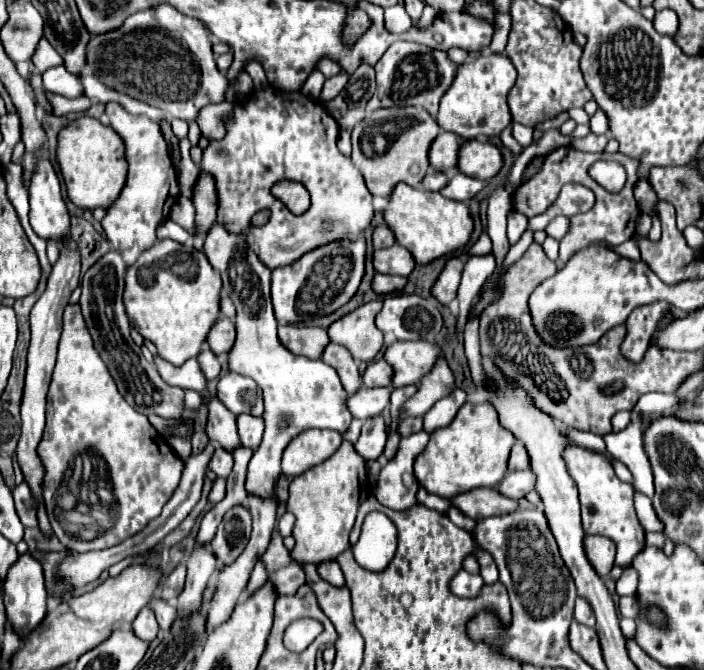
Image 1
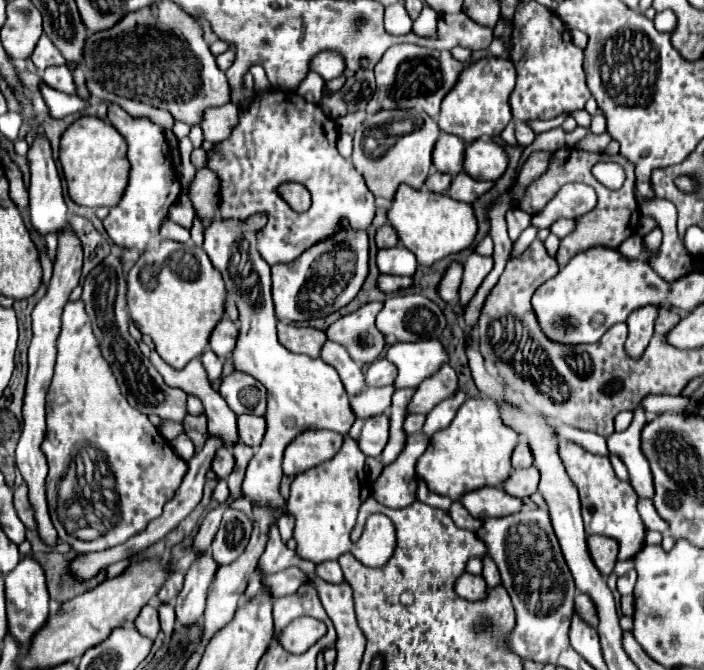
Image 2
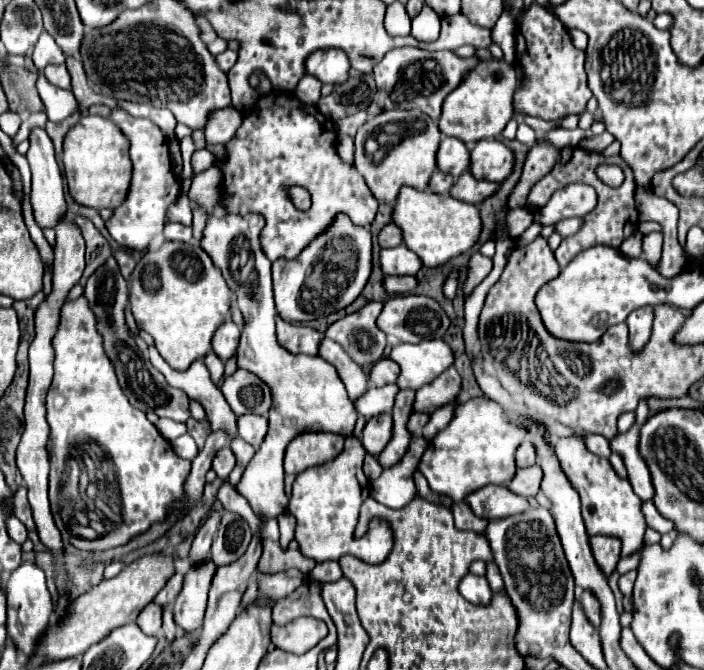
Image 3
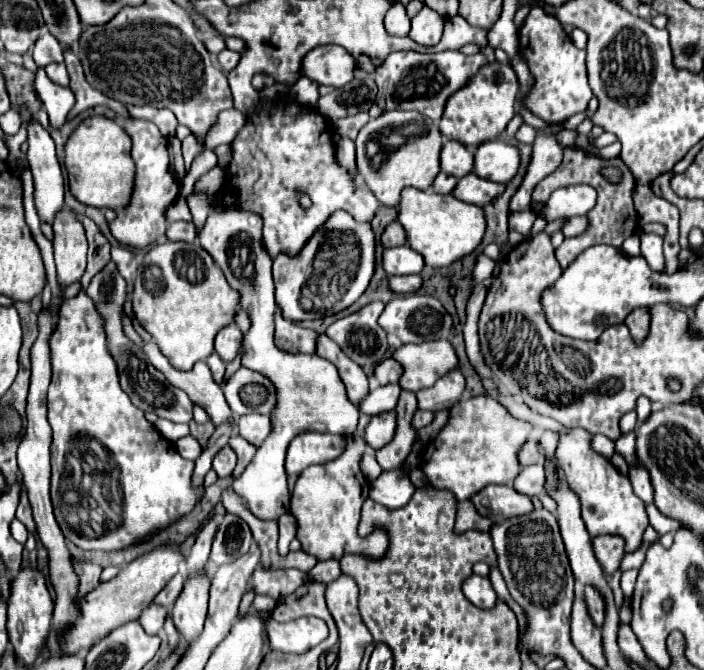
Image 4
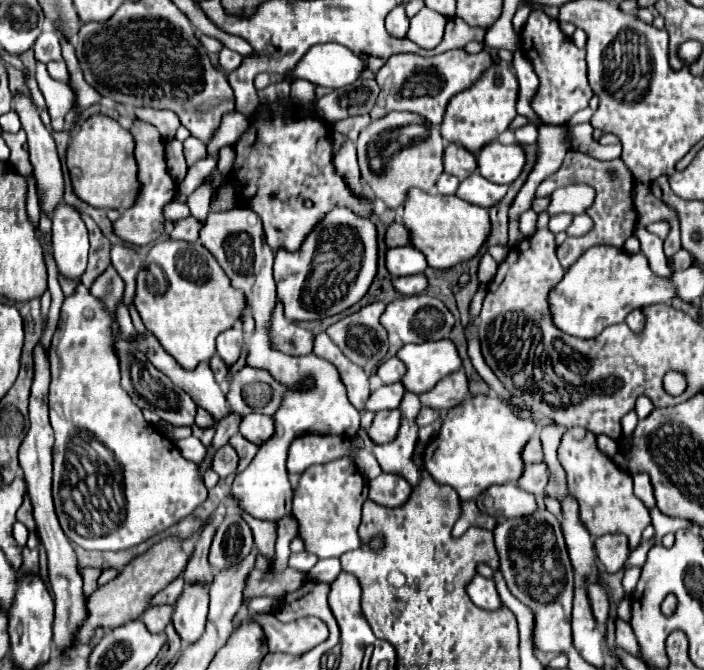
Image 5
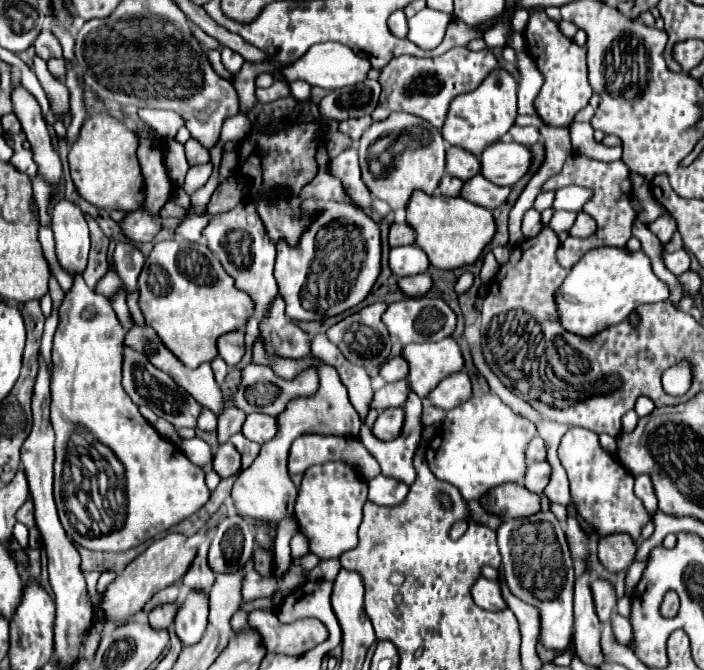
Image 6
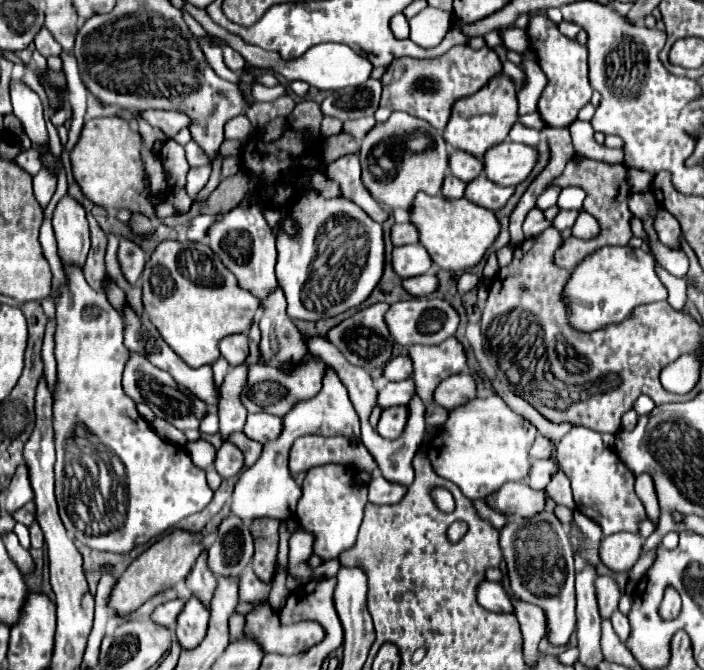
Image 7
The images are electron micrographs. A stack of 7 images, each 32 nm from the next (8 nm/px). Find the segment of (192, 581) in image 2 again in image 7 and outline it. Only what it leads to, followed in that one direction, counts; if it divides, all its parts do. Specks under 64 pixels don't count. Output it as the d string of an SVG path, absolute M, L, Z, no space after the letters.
M190 596L184 612L180 612L180 620L176 626L176 640L182 650L194 650L206 636L208 630L208 610L200 604L198 598Z

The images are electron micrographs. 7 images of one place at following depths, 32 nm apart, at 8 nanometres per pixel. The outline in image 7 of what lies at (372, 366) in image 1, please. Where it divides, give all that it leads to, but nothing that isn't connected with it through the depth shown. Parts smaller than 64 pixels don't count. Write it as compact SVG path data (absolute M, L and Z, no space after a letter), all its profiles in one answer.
M402 352L398 358L392 358L384 366L384 378L390 382L400 382L400 380L412 378L412 360L410 360L408 352Z

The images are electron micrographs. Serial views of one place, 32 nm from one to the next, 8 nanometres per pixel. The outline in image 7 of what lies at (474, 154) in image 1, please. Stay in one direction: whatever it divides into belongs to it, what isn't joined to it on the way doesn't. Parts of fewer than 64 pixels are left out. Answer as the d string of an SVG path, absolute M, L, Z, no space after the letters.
M502 142L484 154L486 176L500 186L518 186L538 162L538 150L526 144Z

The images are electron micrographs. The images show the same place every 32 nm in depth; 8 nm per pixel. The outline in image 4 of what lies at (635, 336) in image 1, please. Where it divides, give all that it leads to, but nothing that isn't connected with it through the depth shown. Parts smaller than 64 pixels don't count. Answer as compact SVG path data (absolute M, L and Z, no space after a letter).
M636 308L636 312L632 312L628 316L628 320L624 320L624 322L630 328L636 342L644 340L646 332L648 332L648 310L646 308Z

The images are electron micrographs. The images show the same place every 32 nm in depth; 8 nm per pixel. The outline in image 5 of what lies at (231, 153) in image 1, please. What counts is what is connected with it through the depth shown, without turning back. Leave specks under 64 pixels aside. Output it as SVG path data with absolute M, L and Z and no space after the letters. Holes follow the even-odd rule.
M292 112L288 116L252 120L250 128L234 146L236 162L232 180L242 186L242 198L262 218L266 240L274 250L288 248L294 252L300 248L304 236L312 230L312 224L316 224L332 204L348 204L348 208L360 212L360 216L372 216L372 192L368 192L368 200L360 200L352 194L346 180L336 174L328 134L330 128L322 118L312 116L312 120L296 120ZM246 138L254 138L254 142L248 144ZM248 168L251 168L249 184ZM306 198L314 202L312 208L304 206Z

